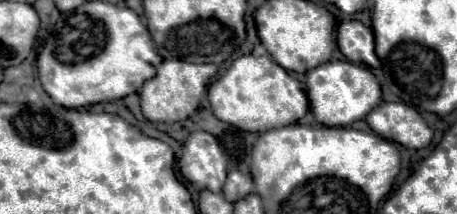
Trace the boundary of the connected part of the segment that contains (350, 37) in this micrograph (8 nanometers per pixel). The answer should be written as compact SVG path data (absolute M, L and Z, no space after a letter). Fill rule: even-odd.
M344 21L338 27L338 47L342 55L352 63L364 63L368 67L380 67L380 59L374 53L374 33L360 21Z

